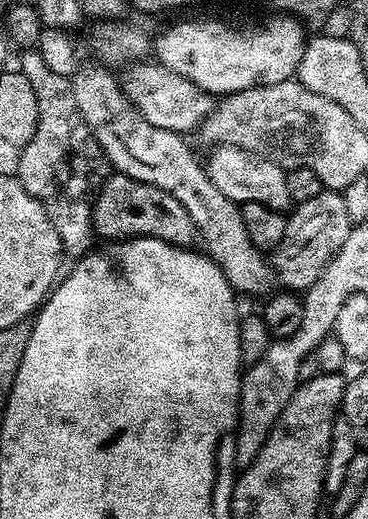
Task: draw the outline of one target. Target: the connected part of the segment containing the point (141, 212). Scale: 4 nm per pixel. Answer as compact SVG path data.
M111 173L99 186L93 208L94 233L99 239L159 238L173 246L195 245L196 231L180 200L152 184L132 180L127 174Z

